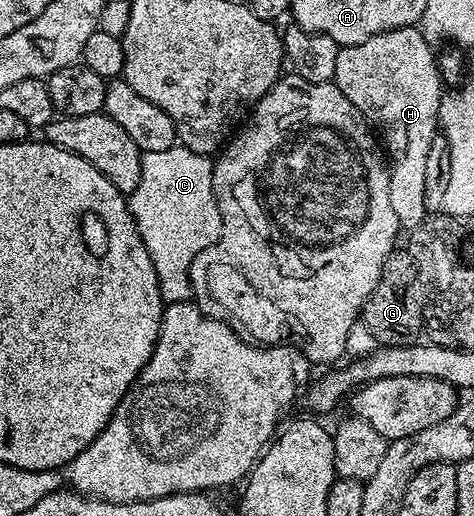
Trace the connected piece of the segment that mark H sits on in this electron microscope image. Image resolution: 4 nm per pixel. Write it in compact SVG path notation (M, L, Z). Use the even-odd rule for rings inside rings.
M414 26L377 33L361 45L340 47L337 53L333 81L366 117L385 148L391 168L389 202L403 229L421 225L429 215L425 205L425 161L437 134L439 102L445 94L437 51L431 47L422 30Z

